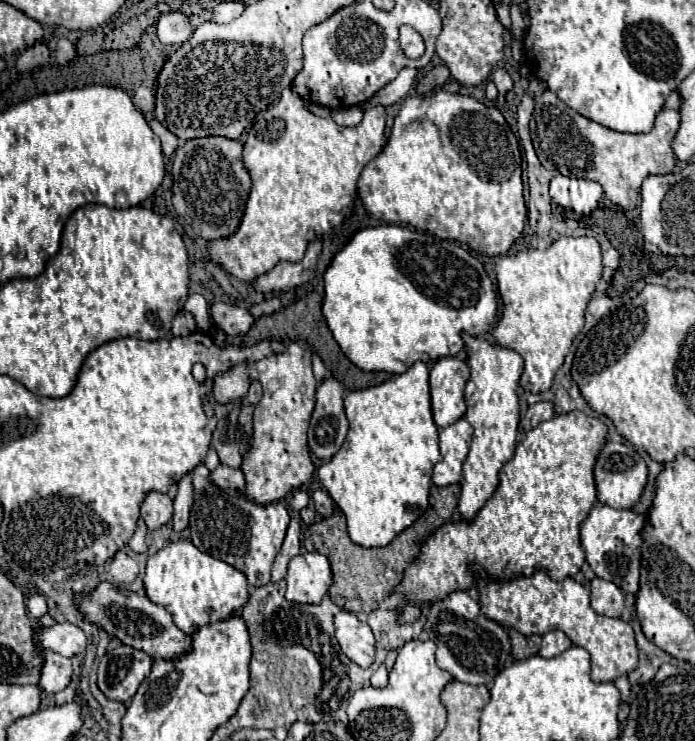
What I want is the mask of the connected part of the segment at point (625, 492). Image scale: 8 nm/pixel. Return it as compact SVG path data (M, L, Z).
M607 442L597 458L595 464L595 482L597 482L597 498L601 504L607 504L611 508L631 508L639 502L643 488L647 484L647 464L643 454L631 446L629 442Z

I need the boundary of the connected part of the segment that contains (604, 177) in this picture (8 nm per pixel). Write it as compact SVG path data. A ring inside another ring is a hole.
M545 92L535 102L533 126L531 126L533 146L543 164L549 160L561 172L565 166L569 174L575 178L587 178L599 182L605 196L623 210L633 210L637 206L643 178L647 178L649 174L673 172L675 154L671 150L671 142L675 130L679 130L679 110L663 108L661 114L657 116L653 130L647 134L623 134L581 116L579 112L571 110L565 102L561 102L553 92ZM587 142L593 148L593 154L589 158L589 168L587 168Z

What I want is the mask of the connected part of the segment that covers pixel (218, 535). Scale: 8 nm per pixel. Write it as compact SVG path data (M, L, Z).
M199 464L193 470L191 478L193 478L193 506L189 520L191 542L199 550L241 570L251 586L265 586L271 580L271 566L277 552L281 550L285 530L289 526L287 506L281 502L259 506L241 494L221 490L209 480L209 468L205 464Z

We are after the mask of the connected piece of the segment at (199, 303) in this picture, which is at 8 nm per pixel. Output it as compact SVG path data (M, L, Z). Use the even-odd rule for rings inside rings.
M189 294L187 302L185 302L185 310L189 310L195 320L197 320L197 328L201 332L209 330L209 314L207 314L207 302L201 294Z

